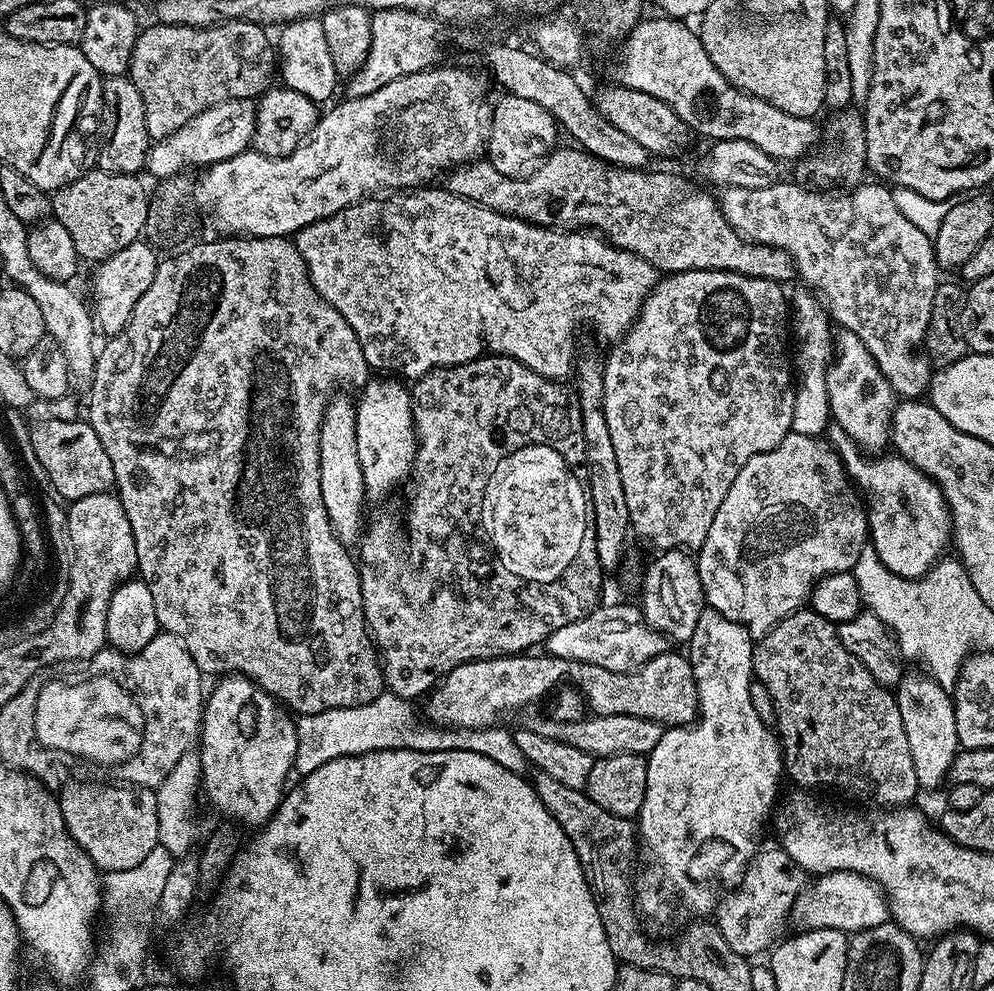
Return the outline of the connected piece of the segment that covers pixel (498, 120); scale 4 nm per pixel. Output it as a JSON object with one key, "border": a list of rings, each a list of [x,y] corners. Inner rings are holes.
{"border":[[[500,94],[492,108],[492,121],[486,124],[486,160],[498,174],[518,176],[544,159],[557,147],[558,125],[553,116],[536,102],[509,94]]]}

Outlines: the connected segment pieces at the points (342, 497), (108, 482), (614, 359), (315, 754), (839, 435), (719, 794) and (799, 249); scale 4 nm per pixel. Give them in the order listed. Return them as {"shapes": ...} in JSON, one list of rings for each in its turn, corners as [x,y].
{"shapes":[[[[333,395],[324,407],[324,417],[318,434],[318,462],[320,463],[322,506],[326,506],[326,518],[330,518],[330,526],[341,544],[352,546],[362,536],[360,515],[364,512],[366,493],[362,466],[358,462],[356,408],[351,399],[348,401],[346,397],[340,395]]],[[[80,418],[74,421],[46,420],[34,428],[32,452],[41,470],[48,475],[53,490],[64,502],[113,491],[116,482],[114,466],[110,466],[110,457],[106,450],[102,450],[102,442],[98,442],[98,434],[91,424]]],[[[703,268],[674,272],[657,279],[652,293],[644,300],[636,320],[632,323],[623,340],[611,345],[612,353],[603,361],[604,381],[602,382],[602,406],[606,427],[610,430],[610,446],[614,446],[614,459],[618,464],[618,475],[622,478],[622,491],[626,494],[628,522],[636,532],[656,550],[698,550],[710,534],[710,522],[726,498],[726,490],[734,486],[738,470],[750,458],[774,450],[782,438],[792,431],[794,418],[794,372],[790,367],[790,304],[784,301],[784,292],[779,283],[766,278],[750,278],[746,274]]],[[[390,691],[381,692],[378,698],[374,698],[365,704],[350,706],[349,708],[331,708],[318,714],[300,716],[296,720],[296,733],[298,734],[298,746],[296,747],[295,771],[301,777],[309,776],[318,766],[326,766],[326,762],[334,762],[334,758],[343,756],[361,756],[367,752],[381,752],[382,750],[402,750],[414,752],[437,752],[438,750],[470,750],[474,754],[482,754],[483,757],[490,758],[504,769],[512,773],[525,775],[530,768],[525,755],[518,749],[514,742],[512,732],[501,726],[491,728],[442,728],[433,726],[431,723],[423,722],[419,724],[416,716],[412,713],[413,705],[404,700],[401,696],[395,696]]],[[[829,427],[826,439],[848,469],[853,485],[862,493],[868,513],[870,546],[878,554],[880,563],[903,580],[919,580],[925,576],[945,555],[944,547],[947,544],[949,547],[952,540],[948,503],[936,481],[899,454],[876,454],[865,458],[860,447],[841,428]]],[[[705,607],[703,611],[700,613],[700,617],[698,618],[698,622],[694,626],[694,634],[689,638],[686,642],[686,655],[688,658],[688,665],[690,666],[690,670],[692,671],[692,677],[694,678],[694,682],[696,683],[696,703],[698,705],[698,715],[695,720],[692,721],[691,724],[686,724],[683,726],[672,726],[669,727],[662,734],[662,738],[658,738],[658,746],[654,746],[654,750],[649,752],[646,759],[648,761],[648,765],[646,766],[646,788],[644,794],[644,801],[640,806],[640,811],[636,813],[634,817],[634,828],[638,833],[638,844],[642,849],[644,848],[644,856],[648,859],[649,868],[645,870],[644,873],[640,876],[640,889],[635,889],[634,892],[634,908],[638,913],[639,919],[642,921],[643,927],[647,929],[649,933],[652,932],[668,932],[671,928],[676,928],[675,930],[680,930],[685,927],[689,922],[699,921],[701,918],[708,918],[715,913],[716,905],[720,903],[722,897],[729,890],[736,887],[739,884],[740,879],[744,877],[744,871],[748,868],[748,863],[751,862],[752,857],[756,855],[758,849],[761,847],[762,841],[760,841],[760,835],[764,832],[764,823],[768,820],[768,815],[773,815],[774,805],[777,803],[776,800],[776,791],[780,788],[780,776],[782,780],[782,773],[784,772],[784,762],[782,759],[782,749],[778,743],[777,737],[774,735],[773,729],[771,727],[768,728],[764,725],[764,720],[760,717],[760,712],[758,709],[752,705],[752,688],[754,689],[754,677],[752,674],[752,649],[754,647],[753,637],[748,635],[747,630],[739,624],[738,622],[730,622],[730,618],[726,618],[722,614],[718,614],[710,607]]],[[[777,182],[770,186],[762,186],[758,190],[721,187],[719,189],[720,196],[718,195],[718,203],[722,214],[726,218],[726,222],[730,222],[730,226],[742,239],[754,244],[765,244],[771,248],[777,248],[792,259],[795,275],[797,277],[801,276],[801,278],[813,288],[809,289],[822,301],[824,307],[828,310],[829,317],[831,317],[843,331],[853,332],[854,334],[858,334],[858,338],[862,338],[862,346],[866,346],[866,350],[870,350],[874,362],[878,362],[878,370],[882,370],[886,382],[890,382],[890,386],[895,390],[897,397],[923,397],[925,393],[927,393],[934,373],[934,365],[932,361],[928,359],[922,347],[924,335],[926,334],[928,323],[930,322],[930,310],[934,306],[934,294],[936,293],[936,285],[938,283],[938,277],[936,277],[936,272],[938,273],[936,251],[932,249],[933,237],[922,234],[922,230],[918,230],[918,226],[914,226],[914,222],[910,222],[903,216],[902,210],[898,210],[898,206],[894,206],[892,188],[885,186],[883,183],[872,182],[876,184],[871,184],[871,182],[865,182],[847,194],[825,194],[819,190],[813,190],[799,182],[791,182],[792,184],[784,183],[785,182]]]]}

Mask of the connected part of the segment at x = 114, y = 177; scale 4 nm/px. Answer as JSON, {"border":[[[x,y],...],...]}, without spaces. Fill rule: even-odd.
{"border":[[[89,170],[74,182],[51,193],[51,215],[58,222],[62,222],[62,226],[66,226],[81,261],[99,262],[110,258],[118,254],[118,250],[126,250],[126,246],[145,235],[144,228],[149,227],[150,192],[149,189],[144,189],[140,179],[139,175],[127,176]]]}

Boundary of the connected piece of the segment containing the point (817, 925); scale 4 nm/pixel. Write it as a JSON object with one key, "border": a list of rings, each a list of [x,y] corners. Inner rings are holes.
{"border":[[[825,872],[817,875],[816,880],[809,883],[798,894],[798,898],[792,907],[790,924],[793,929],[809,932],[810,930],[838,930],[839,932],[861,932],[863,928],[873,928],[889,923],[890,913],[888,910],[888,897],[880,885],[874,880],[868,880],[862,874],[857,872]]]}

